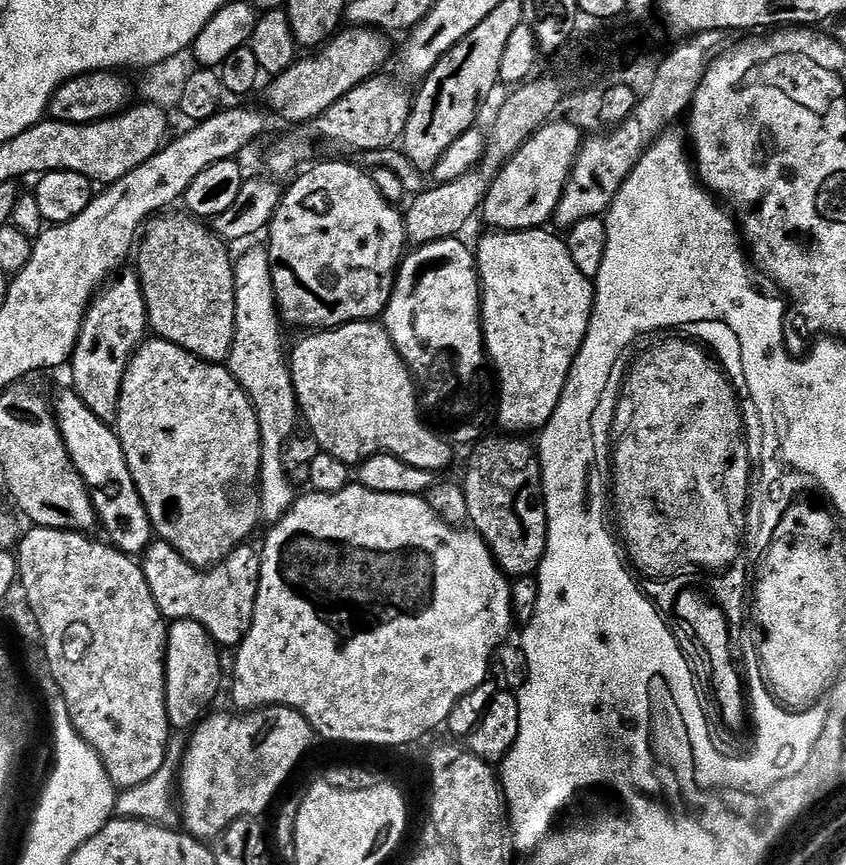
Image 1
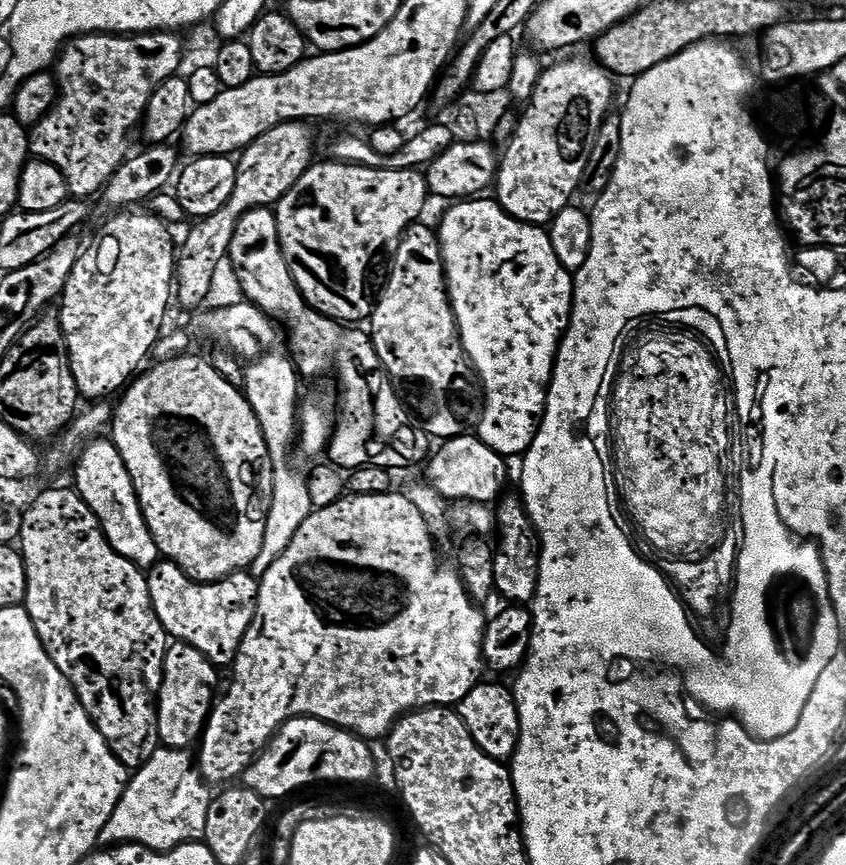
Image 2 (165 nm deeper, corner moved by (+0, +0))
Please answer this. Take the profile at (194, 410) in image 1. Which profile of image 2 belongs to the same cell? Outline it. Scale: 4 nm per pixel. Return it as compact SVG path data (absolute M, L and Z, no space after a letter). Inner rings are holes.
M177 354L157 359L153 368L145 367L123 389L119 397L121 400L115 401L114 404L110 439L118 454L122 454L122 462L126 462L126 470L134 482L134 490L142 514L146 518L146 526L158 546L161 557L177 564L191 580L198 580L201 584L212 584L215 580L222 580L235 572L251 569L254 558L258 556L258 550L262 548L262 537L266 534L266 518L272 497L272 463L266 450L266 438L262 438L262 426L258 426L258 418L250 402L244 397L243 391L230 386L230 382L226 382L226 378L218 374L215 363L208 361L207 364L202 357L192 355Z

